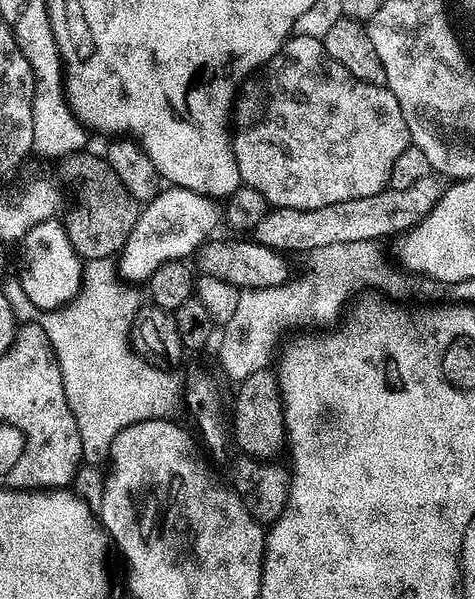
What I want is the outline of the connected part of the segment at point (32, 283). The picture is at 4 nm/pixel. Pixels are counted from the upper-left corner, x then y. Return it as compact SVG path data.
M52 218L38 222L19 240L18 249L20 287L25 297L40 311L58 310L78 296L82 288L84 263L72 249L65 224L61 220Z

